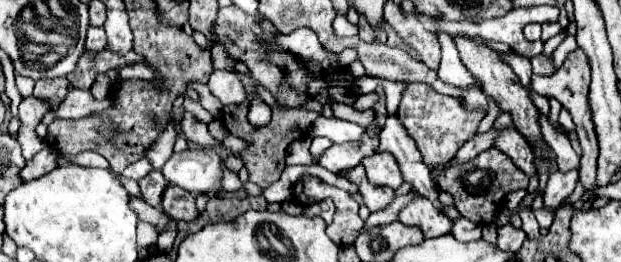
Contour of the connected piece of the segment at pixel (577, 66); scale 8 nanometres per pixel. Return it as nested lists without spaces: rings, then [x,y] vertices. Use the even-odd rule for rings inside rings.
[[[581,48],[571,52],[569,58],[565,60],[565,64],[553,76],[537,76],[537,74],[531,76],[531,88],[537,94],[557,98],[563,104],[563,108],[567,108],[569,114],[573,116],[573,122],[577,126],[575,130],[577,130],[577,136],[579,136],[579,142],[581,142],[581,148],[583,148],[579,180],[581,180],[585,192],[593,192],[597,188],[597,184],[595,184],[595,176],[597,176],[597,136],[595,136],[595,126],[593,126],[593,120],[591,120],[589,102],[587,102],[589,80],[591,80],[591,70],[589,70],[587,56],[585,56],[585,52]]]

